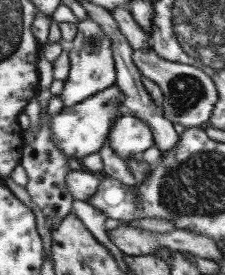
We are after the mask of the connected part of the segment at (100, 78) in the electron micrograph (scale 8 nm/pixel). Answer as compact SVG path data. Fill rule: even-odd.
M88 18L77 24L77 35L68 43L70 73L64 81L65 87L60 95L64 107L71 107L93 95L116 84L116 67L111 51L109 35L99 27L98 23Z

